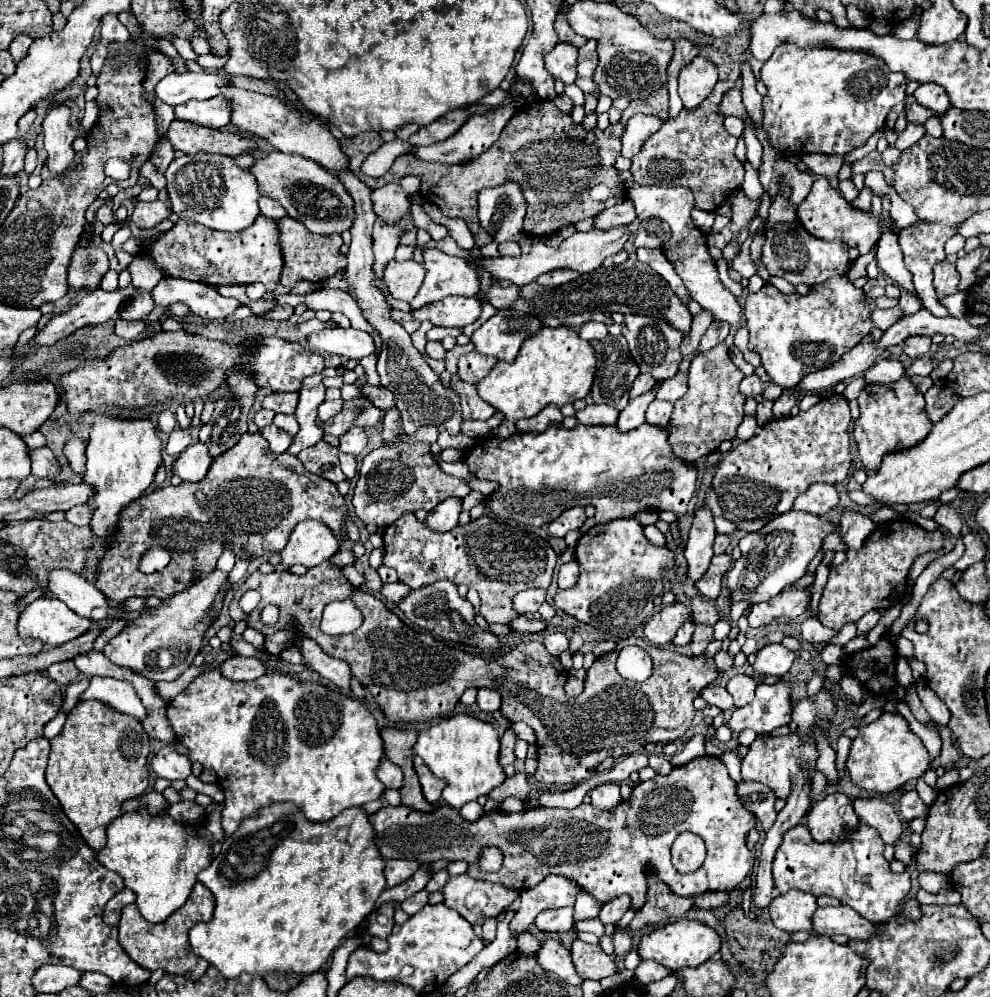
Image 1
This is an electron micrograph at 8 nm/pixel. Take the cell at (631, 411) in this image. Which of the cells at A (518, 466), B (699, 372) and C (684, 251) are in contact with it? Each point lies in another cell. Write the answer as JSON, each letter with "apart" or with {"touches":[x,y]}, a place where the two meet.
{"A":{"touches":[628,430]},"B":"apart","C":"apart"}

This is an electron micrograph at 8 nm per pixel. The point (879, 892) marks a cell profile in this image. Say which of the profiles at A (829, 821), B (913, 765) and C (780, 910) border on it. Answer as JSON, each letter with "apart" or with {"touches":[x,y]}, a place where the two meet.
{"A":{"touches":[828,841]},"B":"apart","C":{"touches":[797,890]}}

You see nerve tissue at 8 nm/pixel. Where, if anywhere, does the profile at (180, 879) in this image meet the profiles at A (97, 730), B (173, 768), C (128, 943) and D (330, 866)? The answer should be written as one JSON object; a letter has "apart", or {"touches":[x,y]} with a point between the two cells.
{"A":{"touches":[106,830]},"B":"apart","C":{"touches":[169,915]},"D":{"touches":[202,870]}}

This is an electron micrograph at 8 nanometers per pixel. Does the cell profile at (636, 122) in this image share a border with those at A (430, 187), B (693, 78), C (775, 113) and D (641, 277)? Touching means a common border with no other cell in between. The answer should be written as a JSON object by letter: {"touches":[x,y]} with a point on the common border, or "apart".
{"A":{"touches":[648,114]},"B":"apart","C":"apart","D":"apart"}

